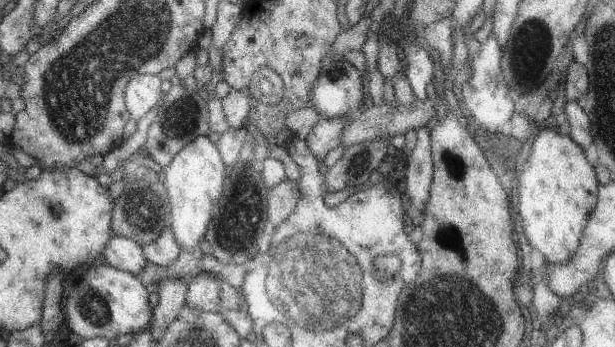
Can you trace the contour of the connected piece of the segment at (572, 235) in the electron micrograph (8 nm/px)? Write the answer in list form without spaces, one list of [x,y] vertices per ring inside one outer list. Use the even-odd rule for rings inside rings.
[[[544,129],[540,133],[536,133],[532,137],[532,147],[530,147],[526,165],[524,165],[522,173],[518,173],[518,177],[514,177],[514,185],[518,189],[516,191],[516,201],[518,201],[516,209],[520,215],[528,245],[544,255],[546,265],[552,265],[552,267],[566,265],[580,245],[584,225],[586,225],[588,215],[592,213],[596,197],[598,197],[596,195],[598,193],[596,173],[594,173],[594,167],[590,165],[590,161],[586,159],[584,149],[580,145],[576,145],[570,137],[560,137],[558,131],[554,131],[554,129]]]

